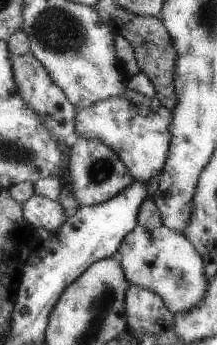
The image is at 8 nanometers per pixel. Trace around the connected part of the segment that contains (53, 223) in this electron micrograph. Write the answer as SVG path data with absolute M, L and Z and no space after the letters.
M33 194L22 204L24 218L33 229L47 230L47 234L55 233L65 222L64 207L57 200L39 194Z

